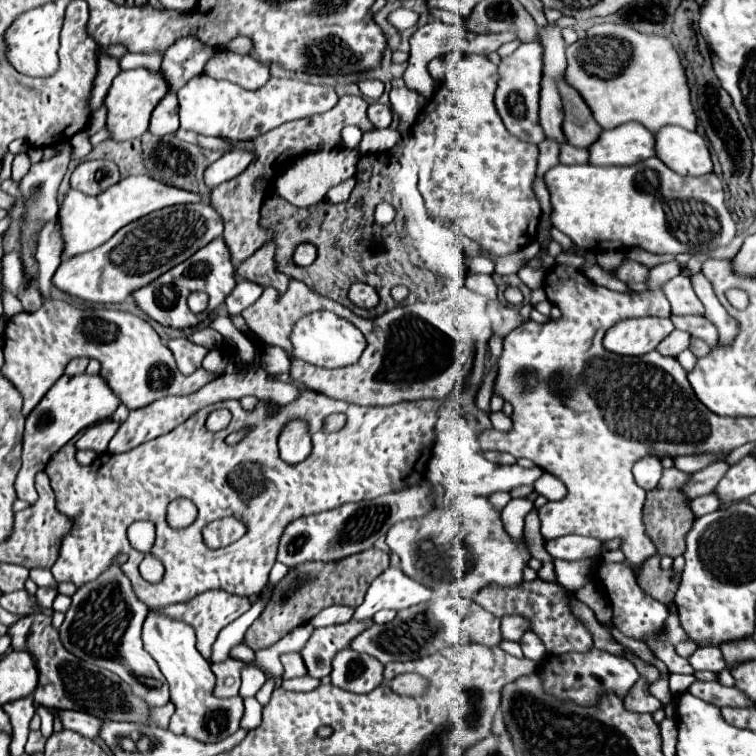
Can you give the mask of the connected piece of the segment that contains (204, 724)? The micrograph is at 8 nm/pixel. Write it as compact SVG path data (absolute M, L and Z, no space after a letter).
M149 611L143 627L143 643L145 649L159 663L161 673L165 675L171 687L171 701L175 703L175 713L171 717L169 729L173 733L189 735L193 739L203 739L207 743L213 743L239 729L243 699L239 695L225 697L225 699L213 695L215 677L211 665L201 657L201 653L195 647L195 629L191 625Z

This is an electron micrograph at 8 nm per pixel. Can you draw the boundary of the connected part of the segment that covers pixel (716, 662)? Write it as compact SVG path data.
M699 647L689 657L689 663L693 665L695 671L715 671L715 673L721 673L727 667L719 647Z

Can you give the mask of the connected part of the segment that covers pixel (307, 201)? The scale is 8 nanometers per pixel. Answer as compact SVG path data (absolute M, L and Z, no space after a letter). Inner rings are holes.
M335 149L335 151L317 151L317 153L305 153L297 157L285 173L281 173L275 179L275 193L279 193L283 199L297 207L309 207L313 203L319 203L325 199L327 191L335 187L337 183L349 179L357 171L357 161L361 153L357 149Z

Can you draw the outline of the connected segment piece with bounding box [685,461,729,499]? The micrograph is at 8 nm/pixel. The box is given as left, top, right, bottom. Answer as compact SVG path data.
M717 461L717 463L711 463L709 467L693 473L691 479L689 479L689 483L685 485L685 493L691 499L711 493L717 487L717 483L725 477L727 469L729 469L729 465L725 461Z

